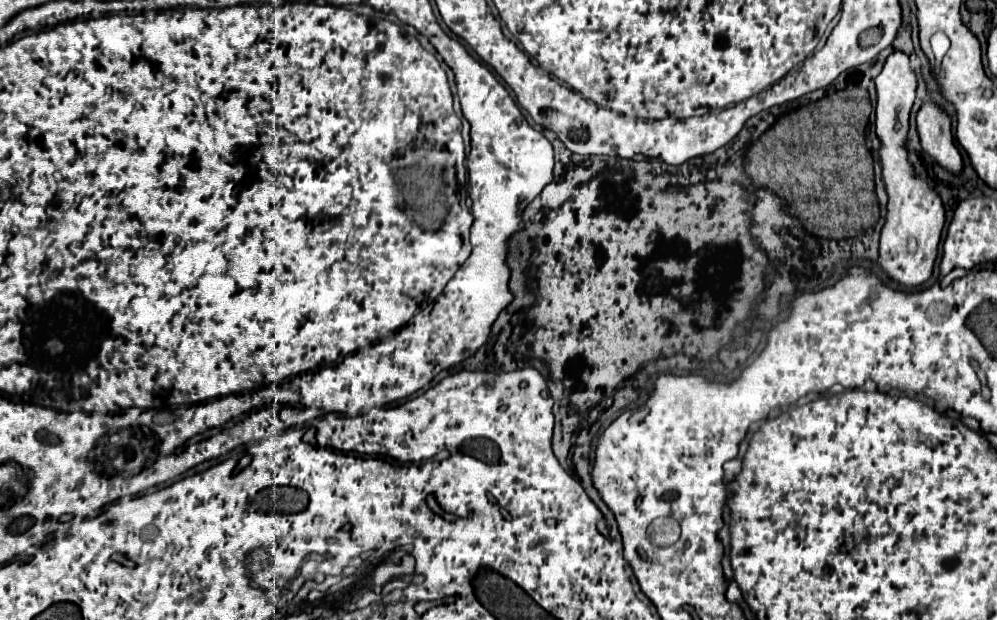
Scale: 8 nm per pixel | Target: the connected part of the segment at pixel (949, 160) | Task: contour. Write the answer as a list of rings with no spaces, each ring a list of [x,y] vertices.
[[[925,100],[917,114],[917,130],[921,136],[921,146],[929,156],[933,156],[943,168],[961,172],[963,160],[953,142],[951,118],[943,106],[933,100]]]

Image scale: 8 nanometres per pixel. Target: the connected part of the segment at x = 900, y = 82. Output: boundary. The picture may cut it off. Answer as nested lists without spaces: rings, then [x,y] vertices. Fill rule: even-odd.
[[[893,52],[881,74],[875,80],[877,84],[877,120],[875,132],[881,142],[879,146],[879,162],[881,162],[881,178],[889,196],[887,216],[881,230],[881,248],[879,248],[879,264],[881,268],[897,282],[905,286],[923,284],[931,272],[937,258],[937,244],[941,238],[941,230],[945,224],[945,210],[939,194],[915,174],[913,164],[909,160],[907,138],[909,138],[909,112],[915,100],[915,72],[909,66],[909,58],[903,52]],[[909,238],[917,240],[917,250],[909,252]]]

